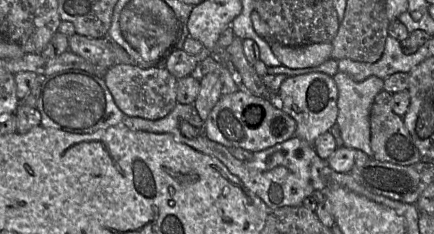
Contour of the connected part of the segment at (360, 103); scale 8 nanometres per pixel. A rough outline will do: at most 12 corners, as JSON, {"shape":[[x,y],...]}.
{"shape":[[340,71],[336,125],[344,147],[371,158],[370,111],[384,80]]}

